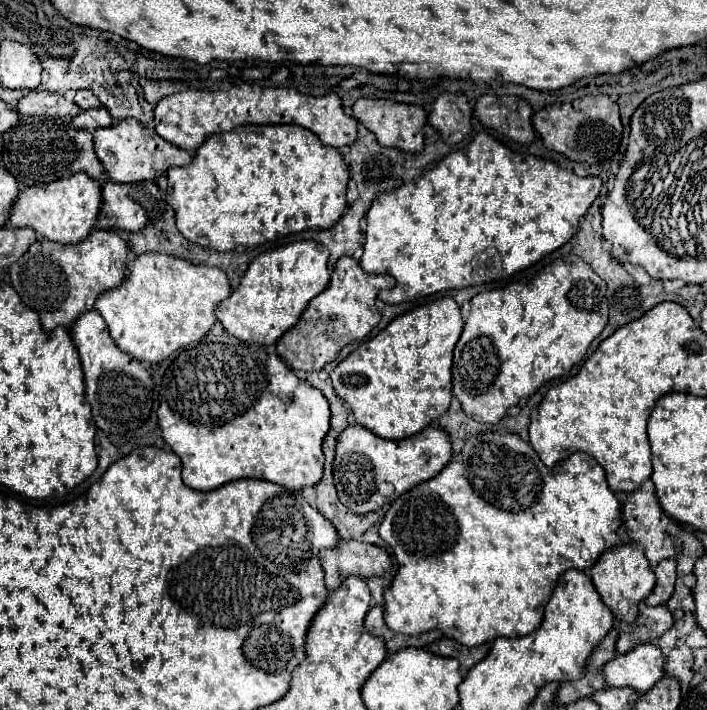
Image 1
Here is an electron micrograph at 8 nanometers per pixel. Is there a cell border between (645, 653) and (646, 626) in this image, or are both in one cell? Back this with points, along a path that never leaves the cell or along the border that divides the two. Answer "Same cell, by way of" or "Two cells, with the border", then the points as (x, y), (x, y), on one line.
Two cells, with the border (617, 653), (625, 654), (626, 652), (633, 650), (636, 646), (639, 646), (640, 644), (656, 644)

